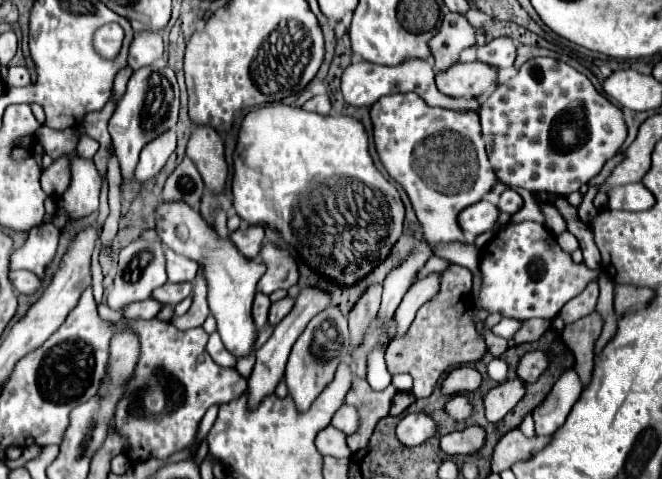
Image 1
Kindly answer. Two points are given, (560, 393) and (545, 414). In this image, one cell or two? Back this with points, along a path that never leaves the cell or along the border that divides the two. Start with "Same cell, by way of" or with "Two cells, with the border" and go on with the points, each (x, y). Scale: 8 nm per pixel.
Same cell, by way of (552, 402)

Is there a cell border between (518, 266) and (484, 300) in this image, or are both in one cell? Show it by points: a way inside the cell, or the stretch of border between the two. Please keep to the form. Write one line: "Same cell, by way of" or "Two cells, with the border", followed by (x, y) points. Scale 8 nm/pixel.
Same cell, by way of (509, 271)

